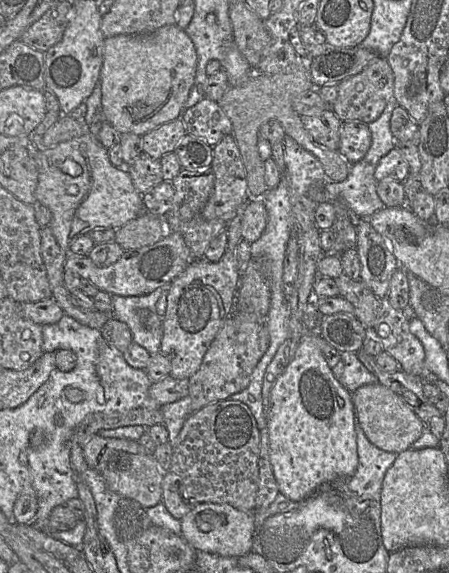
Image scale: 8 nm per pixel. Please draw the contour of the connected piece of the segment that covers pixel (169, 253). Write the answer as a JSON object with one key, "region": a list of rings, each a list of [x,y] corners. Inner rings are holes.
{"region":[[[170,232],[154,244],[124,251],[116,262],[107,267],[97,266],[88,256],[69,254],[65,269],[89,280],[99,290],[111,296],[140,296],[161,286],[168,286],[191,261],[191,254],[183,236],[178,232]]]}

